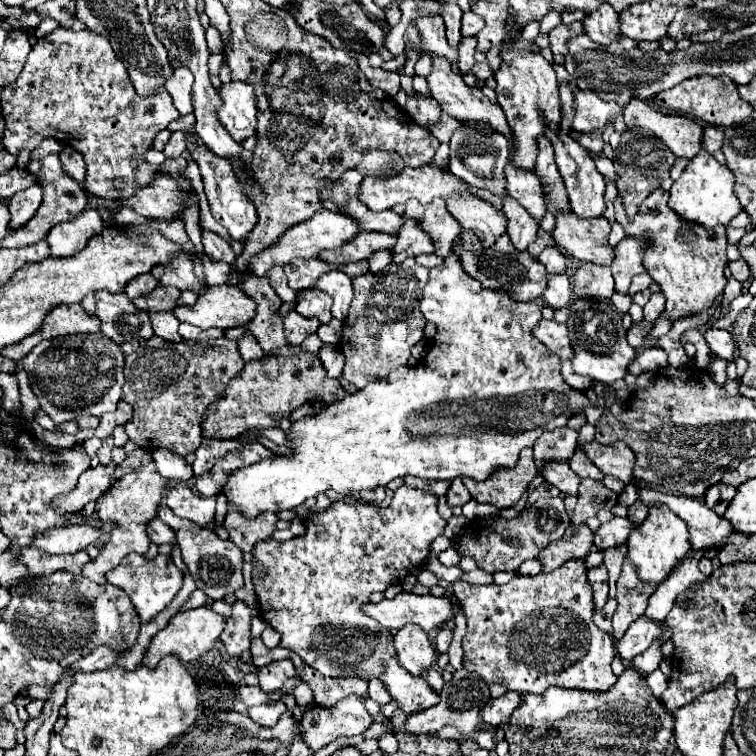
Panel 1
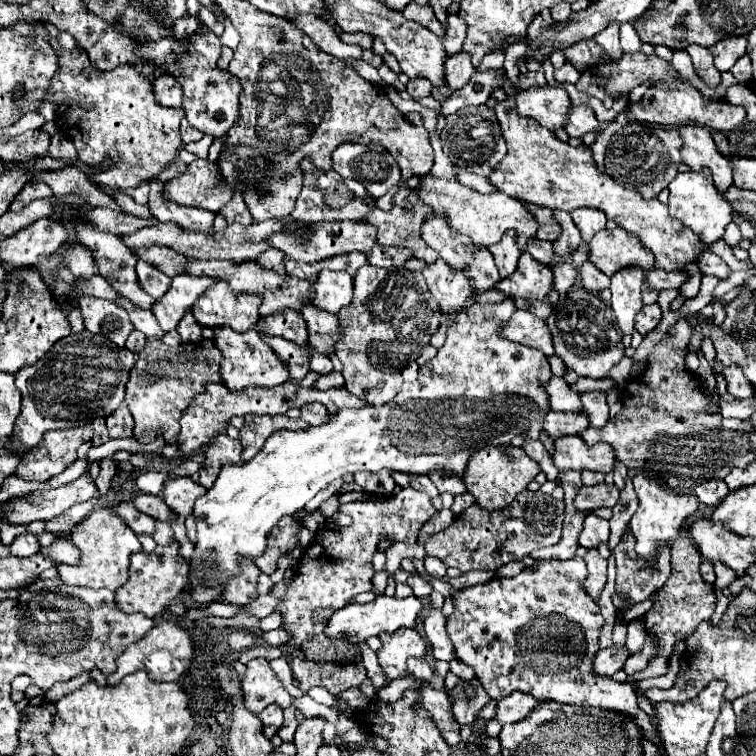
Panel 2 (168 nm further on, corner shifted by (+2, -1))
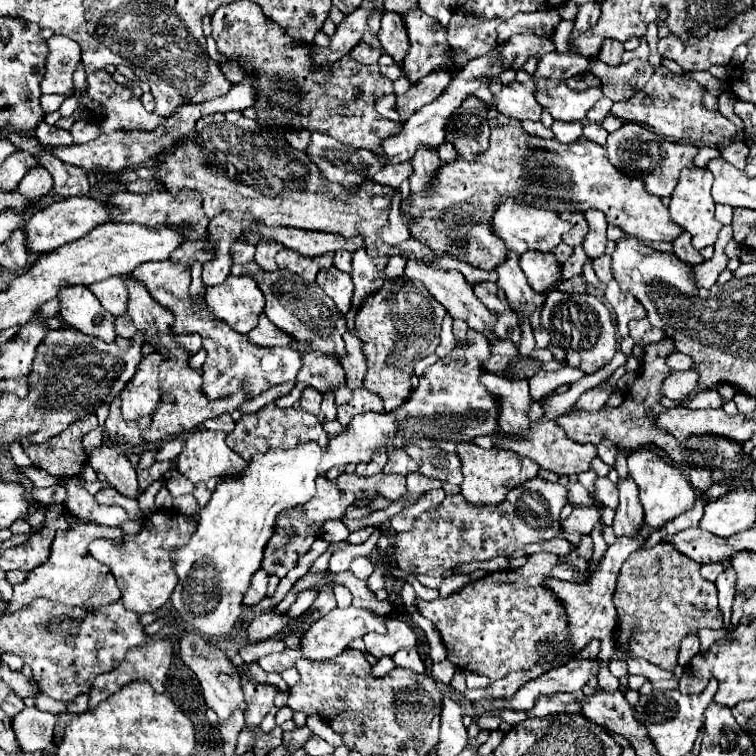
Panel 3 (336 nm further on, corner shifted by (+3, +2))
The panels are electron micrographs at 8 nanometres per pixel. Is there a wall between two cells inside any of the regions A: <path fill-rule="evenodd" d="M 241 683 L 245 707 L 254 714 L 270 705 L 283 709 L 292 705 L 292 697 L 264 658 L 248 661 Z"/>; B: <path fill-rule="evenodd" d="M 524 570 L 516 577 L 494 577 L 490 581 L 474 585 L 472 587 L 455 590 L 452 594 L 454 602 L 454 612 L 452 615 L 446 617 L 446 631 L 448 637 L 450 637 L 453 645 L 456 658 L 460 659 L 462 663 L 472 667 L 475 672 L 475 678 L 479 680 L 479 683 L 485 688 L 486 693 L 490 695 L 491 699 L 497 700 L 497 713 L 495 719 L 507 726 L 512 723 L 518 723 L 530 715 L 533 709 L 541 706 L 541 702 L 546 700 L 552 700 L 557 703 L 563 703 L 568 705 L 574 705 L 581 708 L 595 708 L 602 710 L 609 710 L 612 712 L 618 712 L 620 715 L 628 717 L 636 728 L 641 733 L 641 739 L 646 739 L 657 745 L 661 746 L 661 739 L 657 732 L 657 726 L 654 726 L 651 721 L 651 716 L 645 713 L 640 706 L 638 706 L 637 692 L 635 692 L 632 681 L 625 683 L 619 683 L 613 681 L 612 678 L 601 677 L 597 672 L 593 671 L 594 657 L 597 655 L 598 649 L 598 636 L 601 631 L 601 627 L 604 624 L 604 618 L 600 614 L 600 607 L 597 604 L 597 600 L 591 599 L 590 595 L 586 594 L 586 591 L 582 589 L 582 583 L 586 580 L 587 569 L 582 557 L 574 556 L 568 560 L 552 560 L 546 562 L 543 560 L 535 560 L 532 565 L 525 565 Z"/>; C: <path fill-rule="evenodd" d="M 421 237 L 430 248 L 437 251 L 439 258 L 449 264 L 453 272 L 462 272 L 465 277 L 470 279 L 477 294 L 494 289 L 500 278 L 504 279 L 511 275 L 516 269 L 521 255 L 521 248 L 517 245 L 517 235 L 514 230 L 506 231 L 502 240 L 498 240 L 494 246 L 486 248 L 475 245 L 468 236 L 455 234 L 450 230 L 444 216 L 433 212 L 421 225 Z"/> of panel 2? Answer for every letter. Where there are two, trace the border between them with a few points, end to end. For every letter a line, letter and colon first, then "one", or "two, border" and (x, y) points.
A: one
B: two, border (497, 700), (514, 690), (521, 690), (531, 694), (540, 702)
C: two, border (488, 248), (495, 263), (501, 277)

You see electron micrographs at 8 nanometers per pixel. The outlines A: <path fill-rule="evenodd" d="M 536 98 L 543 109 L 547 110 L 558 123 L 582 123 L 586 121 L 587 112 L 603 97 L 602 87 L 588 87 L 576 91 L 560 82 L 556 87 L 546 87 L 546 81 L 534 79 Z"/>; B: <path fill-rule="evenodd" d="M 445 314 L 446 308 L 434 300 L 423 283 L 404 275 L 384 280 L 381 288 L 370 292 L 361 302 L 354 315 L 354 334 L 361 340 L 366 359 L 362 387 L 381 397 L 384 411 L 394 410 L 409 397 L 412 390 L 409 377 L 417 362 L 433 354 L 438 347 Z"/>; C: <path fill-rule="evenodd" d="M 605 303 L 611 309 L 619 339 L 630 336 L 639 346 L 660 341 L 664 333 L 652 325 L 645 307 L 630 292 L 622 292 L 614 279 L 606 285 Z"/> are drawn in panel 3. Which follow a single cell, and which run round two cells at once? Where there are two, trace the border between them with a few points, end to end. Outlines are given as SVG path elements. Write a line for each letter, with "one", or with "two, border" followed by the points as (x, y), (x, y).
A: one
B: one
C: two, border (645, 316), (634, 318), (628, 323), (627, 327), (630, 335)

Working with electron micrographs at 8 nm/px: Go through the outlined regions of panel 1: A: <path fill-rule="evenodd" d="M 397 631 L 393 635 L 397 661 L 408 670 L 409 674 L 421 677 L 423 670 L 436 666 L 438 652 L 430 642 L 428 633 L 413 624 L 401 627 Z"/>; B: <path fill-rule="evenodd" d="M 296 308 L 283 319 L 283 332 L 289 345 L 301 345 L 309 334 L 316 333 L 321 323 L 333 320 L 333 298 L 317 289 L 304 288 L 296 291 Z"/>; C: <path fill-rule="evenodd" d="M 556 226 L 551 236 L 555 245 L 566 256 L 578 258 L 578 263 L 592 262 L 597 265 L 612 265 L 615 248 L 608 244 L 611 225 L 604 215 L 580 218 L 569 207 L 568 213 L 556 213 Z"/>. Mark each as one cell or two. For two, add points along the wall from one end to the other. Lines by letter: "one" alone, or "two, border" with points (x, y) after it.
A: one
B: two, border (294, 310), (301, 315), (315, 316), (321, 322)
C: one

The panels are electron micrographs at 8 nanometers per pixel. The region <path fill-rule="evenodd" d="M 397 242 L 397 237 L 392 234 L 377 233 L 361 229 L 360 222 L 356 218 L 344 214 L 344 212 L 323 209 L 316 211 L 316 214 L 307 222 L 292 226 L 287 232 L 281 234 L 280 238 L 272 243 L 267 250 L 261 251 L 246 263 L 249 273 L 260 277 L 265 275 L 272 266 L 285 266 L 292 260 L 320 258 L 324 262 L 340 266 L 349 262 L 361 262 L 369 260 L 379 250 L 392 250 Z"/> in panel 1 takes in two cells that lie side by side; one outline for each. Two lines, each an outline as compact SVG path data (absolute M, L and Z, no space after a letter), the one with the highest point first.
M323 209L316 211L316 214L307 222L301 222L300 225L292 226L287 232L281 234L280 238L272 243L272 246L267 250L261 251L255 257L249 259L246 263L249 273L260 277L265 275L272 266L285 266L292 260L319 258L320 251L331 250L344 246L345 243L350 242L356 238L356 235L361 233L360 222L356 218L344 214L344 212L332 211Z
M361 229L361 233L344 246L320 251L319 258L335 266L349 262L361 262L369 260L379 250L392 250L396 242L397 237L392 234Z

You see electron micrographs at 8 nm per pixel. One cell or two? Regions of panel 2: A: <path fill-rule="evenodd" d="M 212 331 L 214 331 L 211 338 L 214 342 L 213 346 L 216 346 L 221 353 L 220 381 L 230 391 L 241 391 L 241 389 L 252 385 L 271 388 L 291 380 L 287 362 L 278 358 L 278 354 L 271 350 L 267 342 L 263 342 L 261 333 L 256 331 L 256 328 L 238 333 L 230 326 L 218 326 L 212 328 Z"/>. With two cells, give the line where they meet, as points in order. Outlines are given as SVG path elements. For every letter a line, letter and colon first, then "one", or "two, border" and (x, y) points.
A: one

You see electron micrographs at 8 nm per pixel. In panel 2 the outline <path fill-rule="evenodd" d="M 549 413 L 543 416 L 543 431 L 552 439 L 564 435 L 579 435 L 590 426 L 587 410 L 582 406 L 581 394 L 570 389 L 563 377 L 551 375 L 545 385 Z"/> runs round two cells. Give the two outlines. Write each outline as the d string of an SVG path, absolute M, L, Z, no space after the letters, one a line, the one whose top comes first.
M551 375L545 385L548 395L549 408L554 412L579 412L582 406L581 394L570 389L570 386L563 377Z
M581 408L579 412L554 412L549 410L543 416L543 431L552 439L564 437L564 435L579 435L590 426L587 410Z

